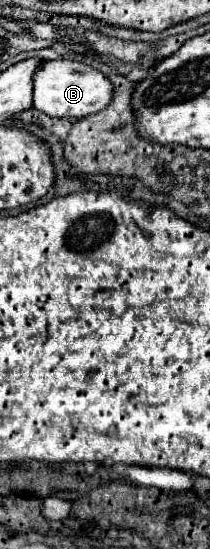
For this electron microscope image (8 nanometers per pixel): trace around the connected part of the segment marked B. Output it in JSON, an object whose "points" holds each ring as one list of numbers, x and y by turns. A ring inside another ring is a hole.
{"points":[[50,60,50,62,44,62,40,72,34,76,34,108,38,108,40,112,46,112,48,116,84,118,86,114,94,114,94,112,104,110,112,102,112,92,114,92,114,84,100,70,96,70,88,64,76,62,76,60]]}

